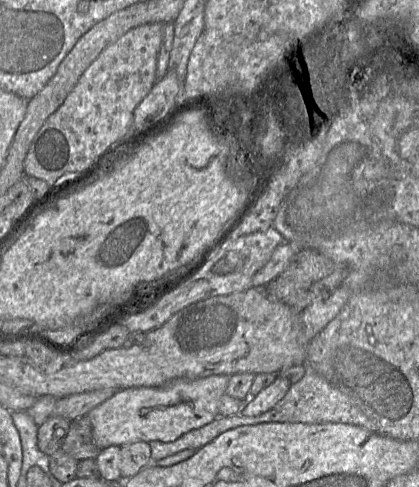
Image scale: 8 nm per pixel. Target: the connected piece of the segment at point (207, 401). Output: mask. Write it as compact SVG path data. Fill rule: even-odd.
M212 375L196 380L174 380L162 387L120 389L86 415L93 442L102 450L134 442L175 441L219 416L219 400L225 394L229 378L227 375Z

